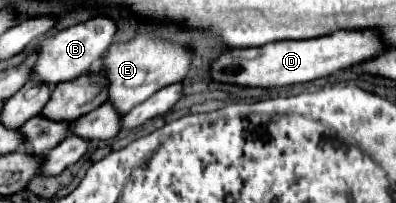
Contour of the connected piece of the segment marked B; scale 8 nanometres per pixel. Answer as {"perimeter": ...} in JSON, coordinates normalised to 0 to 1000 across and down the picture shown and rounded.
{"perimeter":[[[242,84],[217,113],[197,113],[177,143],[141,163],[136,182],[116,182],[106,212],[86,232],[91,310],[81,320],[81,379],[106,389],[116,419],[146,419],[162,399],[182,399],[227,350],[227,330],[268,261],[283,182],[293,172],[293,113],[273,84]]]}

